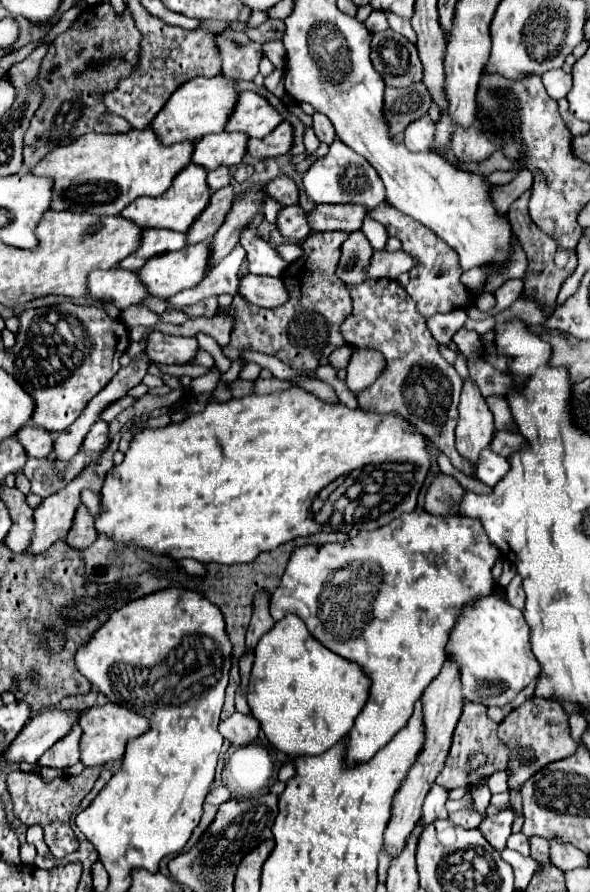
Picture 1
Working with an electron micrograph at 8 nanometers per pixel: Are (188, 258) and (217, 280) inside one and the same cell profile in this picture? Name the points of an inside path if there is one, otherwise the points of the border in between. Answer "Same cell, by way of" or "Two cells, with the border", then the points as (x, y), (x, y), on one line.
Two cells, with the border (169, 298), (180, 294), (182, 291), (199, 286), (207, 277), (210, 269)

